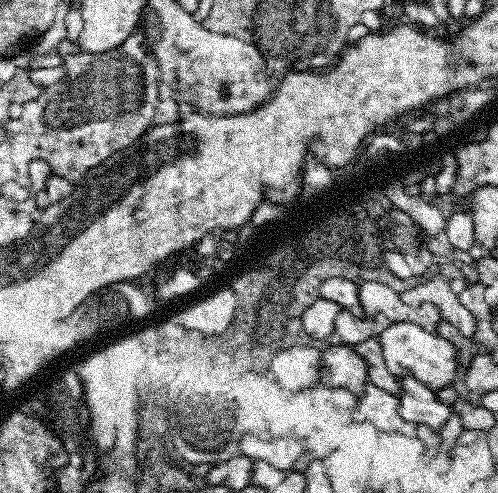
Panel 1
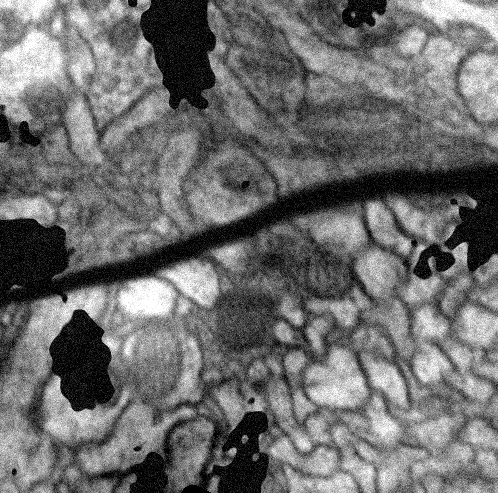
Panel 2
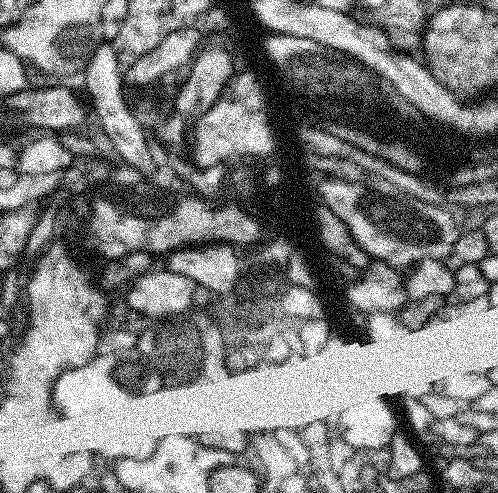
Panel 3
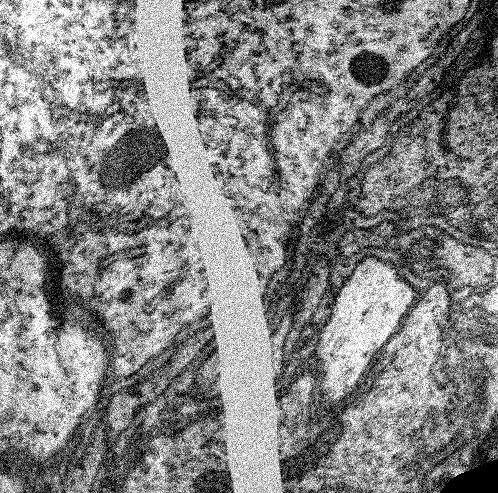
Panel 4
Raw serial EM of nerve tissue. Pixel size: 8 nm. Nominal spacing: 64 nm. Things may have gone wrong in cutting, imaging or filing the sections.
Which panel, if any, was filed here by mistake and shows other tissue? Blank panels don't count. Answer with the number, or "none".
4

